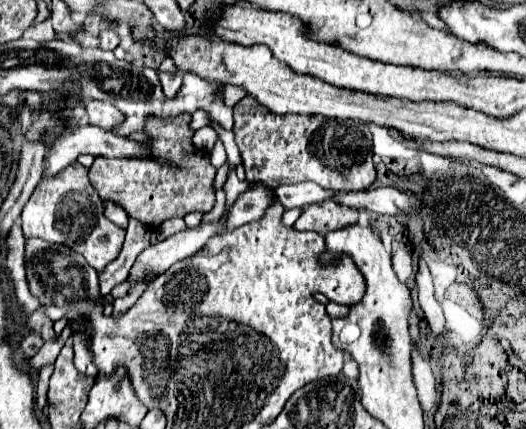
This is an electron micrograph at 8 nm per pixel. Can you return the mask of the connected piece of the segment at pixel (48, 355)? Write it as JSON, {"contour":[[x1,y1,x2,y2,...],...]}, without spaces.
{"contour":[[65,328,63,330,63,334,61,336,57,336,57,340,55,342,45,342,43,346,41,346,41,350,29,360,29,364,31,364,31,370,35,370,35,372,41,372,41,368,43,366,49,366,49,364,53,364,55,362,55,358,59,356,59,350,63,348,63,344,65,344,65,340,67,340,67,336,69,336,71,332,69,332,69,328]]}

